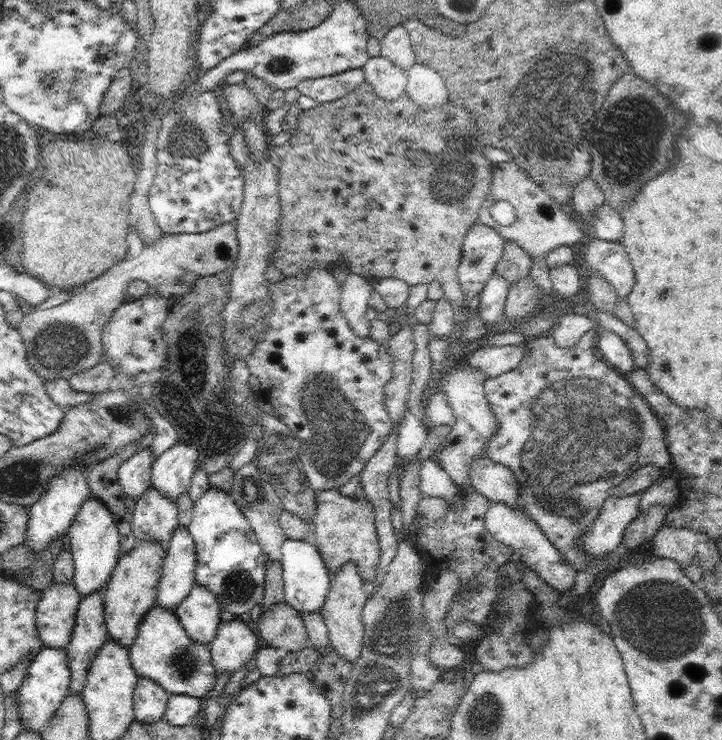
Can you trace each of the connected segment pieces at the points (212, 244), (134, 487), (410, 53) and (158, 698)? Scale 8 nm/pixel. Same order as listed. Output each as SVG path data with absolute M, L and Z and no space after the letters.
M236 221L221 224L212 230L204 233L180 233L164 234L158 241L144 247L142 253L132 259L125 259L112 266L101 277L98 277L76 293L64 303L49 309L28 308L18 330L26 345L26 355L34 371L40 373L44 380L72 377L73 373L79 373L90 367L96 366L104 359L104 345L102 345L102 331L110 322L114 311L128 300L128 283L132 279L146 281L149 286L157 288L157 292L167 299L180 299L191 291L194 283L203 276L210 276L222 271L228 271L235 266L239 254L239 242L236 234Z
M146 447L139 452L136 451L129 460L120 466L118 481L122 485L122 491L132 502L138 501L138 497L150 488L154 460L153 450Z
M404 25L392 27L382 39L380 55L392 61L394 65L404 71L410 70L416 63L414 50L410 42L410 35Z
M138 678L133 692L135 718L140 723L154 723L165 714L170 694L152 678Z

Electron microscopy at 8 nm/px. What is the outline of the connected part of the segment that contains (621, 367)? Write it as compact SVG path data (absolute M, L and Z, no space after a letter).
M600 330L598 349L611 366L625 376L634 370L634 355L624 339L610 330Z

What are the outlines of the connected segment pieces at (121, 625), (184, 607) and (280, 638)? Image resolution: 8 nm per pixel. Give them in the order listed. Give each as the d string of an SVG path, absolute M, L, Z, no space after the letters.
M139 540L137 546L125 552L111 574L104 594L104 621L108 637L116 639L120 645L130 648L136 639L142 617L156 603L158 584L162 572L166 549L157 540Z
M198 585L192 587L188 596L175 608L182 627L192 641L210 643L220 626L220 601L210 589Z
M285 601L261 614L258 631L267 644L290 652L305 650L309 645L308 633L300 613Z

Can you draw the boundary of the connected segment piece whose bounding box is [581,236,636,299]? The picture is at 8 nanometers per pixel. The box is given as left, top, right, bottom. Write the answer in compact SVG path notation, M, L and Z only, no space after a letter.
M594 236L584 250L582 271L598 272L615 288L620 298L627 298L636 284L630 257L622 243Z

